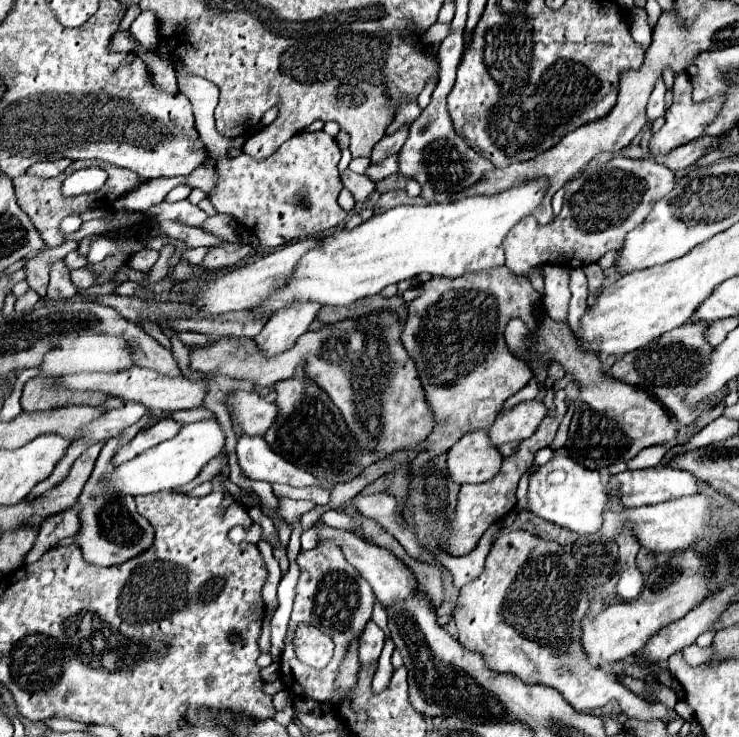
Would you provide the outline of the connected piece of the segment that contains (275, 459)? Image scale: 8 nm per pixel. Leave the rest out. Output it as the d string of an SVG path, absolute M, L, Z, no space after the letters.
M240 437L236 453L244 475L250 479L260 479L271 484L289 484L294 487L316 485L328 491L334 487L334 483L328 483L326 479L316 479L312 473L292 465L285 457L272 451L264 437Z

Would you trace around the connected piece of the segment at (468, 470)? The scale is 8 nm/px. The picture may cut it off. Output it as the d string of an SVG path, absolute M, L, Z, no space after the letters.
M474 431L448 451L446 463L454 483L482 483L500 471L502 455L490 445L486 431Z

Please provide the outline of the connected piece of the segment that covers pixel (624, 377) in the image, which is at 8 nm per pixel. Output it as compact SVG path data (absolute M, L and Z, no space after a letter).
M686 323L684 327L678 327L676 331L668 331L660 339L652 341L650 345L640 347L636 351L620 357L612 365L608 375L612 375L614 379L620 379L624 383L630 383L634 387L640 387L648 395L654 393L654 397L662 405L666 405L666 409L680 421L680 425L690 425L710 401L710 399L706 399L696 411L690 411L684 405L686 389L698 381L700 365L710 363L710 357L714 351L714 347L704 339L704 331L706 331L706 323Z

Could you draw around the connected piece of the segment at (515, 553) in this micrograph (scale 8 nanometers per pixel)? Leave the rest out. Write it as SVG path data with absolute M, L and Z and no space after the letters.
M528 531L501 532L496 537L488 555L486 565L480 577L460 589L460 597L454 611L454 621L458 625L458 641L472 651L484 655L490 669L500 673L514 673L526 683L542 683L554 687L564 695L564 699L576 711L588 711L604 707L610 699L620 703L620 709L626 717L638 721L672 721L678 713L662 703L648 703L646 699L634 695L622 683L606 675L600 667L592 667L580 645L580 621L586 615L590 601L576 587L576 559L564 553L562 545L554 541L540 539Z

